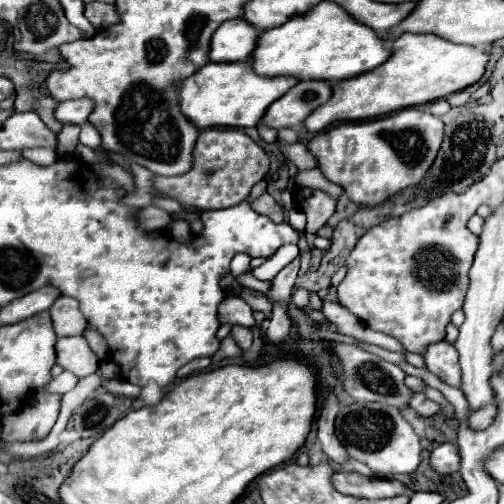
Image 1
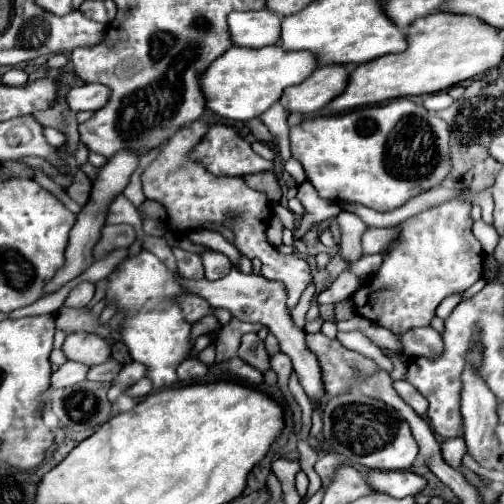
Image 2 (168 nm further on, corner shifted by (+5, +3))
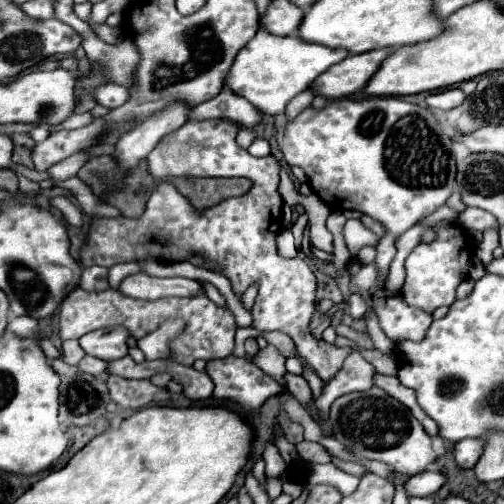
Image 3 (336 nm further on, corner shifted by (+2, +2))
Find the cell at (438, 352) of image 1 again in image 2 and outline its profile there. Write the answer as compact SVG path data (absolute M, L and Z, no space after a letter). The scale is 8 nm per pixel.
M417 327L417 329L409 329L401 335L397 335L397 339L403 345L403 353L411 355L411 357L437 357L443 351L443 341L441 335L433 329L433 327Z

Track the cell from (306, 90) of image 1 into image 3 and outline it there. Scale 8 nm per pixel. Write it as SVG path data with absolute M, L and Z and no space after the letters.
M382 48L378 52L366 52L366 56L348 56L340 64L334 64L324 74L320 74L310 84L310 90L316 96L324 96L328 100L352 96L366 86L370 76L390 52L392 48Z

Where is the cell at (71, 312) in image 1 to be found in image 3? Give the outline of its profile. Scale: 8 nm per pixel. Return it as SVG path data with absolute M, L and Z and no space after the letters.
M102 266L84 268L78 286L86 292L104 292L104 290L108 290L106 276L108 276L108 268L102 268Z

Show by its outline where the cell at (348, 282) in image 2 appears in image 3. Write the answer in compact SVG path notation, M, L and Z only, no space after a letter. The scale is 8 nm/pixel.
M364 264L356 274L350 276L350 292L358 292L358 290L368 290L374 286L378 278L378 270L374 264Z

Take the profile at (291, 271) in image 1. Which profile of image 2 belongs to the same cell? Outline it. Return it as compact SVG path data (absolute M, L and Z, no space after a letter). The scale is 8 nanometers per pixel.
M231 267L231 271L217 279L217 281L209 281L209 279L201 279L201 281L193 281L193 279L179 279L179 283L183 285L185 291L199 295L203 299L209 301L211 307L223 307L229 309L233 317L241 319L241 321L251 321L251 323L263 323L269 327L269 331L277 337L281 351L287 353L293 361L293 371L297 371L299 375L299 383L303 385L303 389L307 391L307 395L311 397L311 401L319 407L323 407L323 377L319 371L319 363L315 359L315 355L311 355L311 351L307 351L305 345L305 331L297 329L293 325L291 313L287 311L287 293L283 289L281 283L263 279L261 275L245 275L241 273L237 267Z

